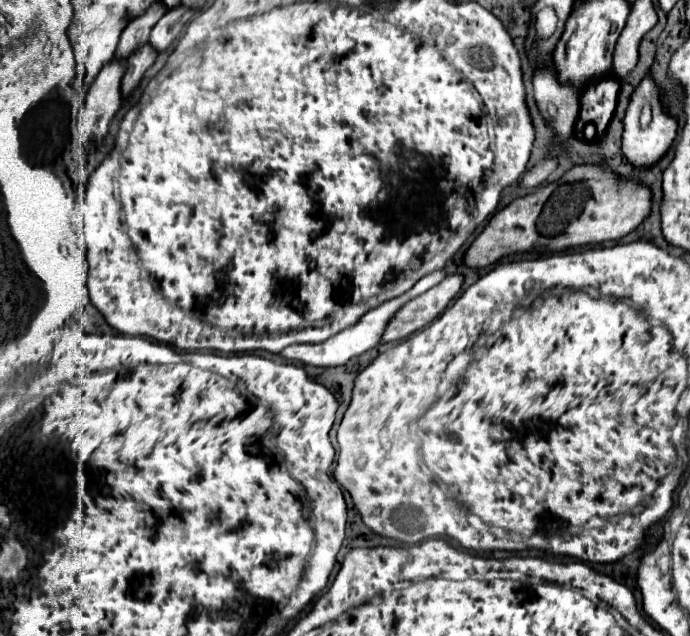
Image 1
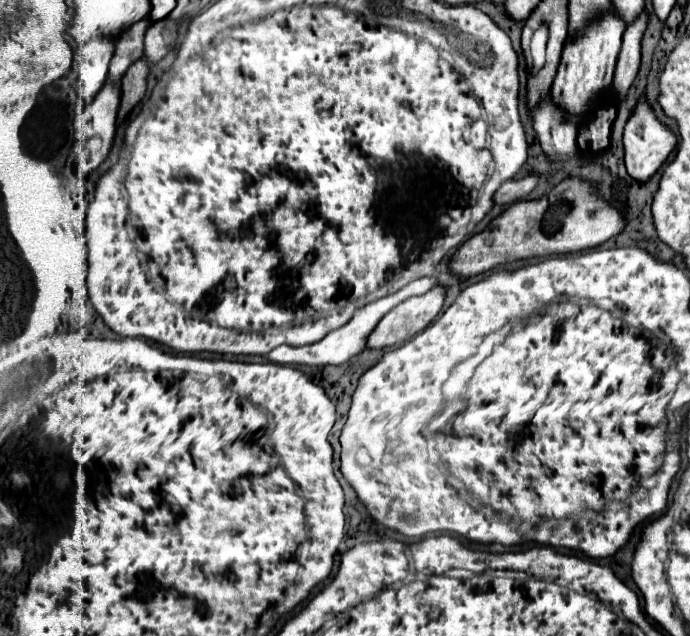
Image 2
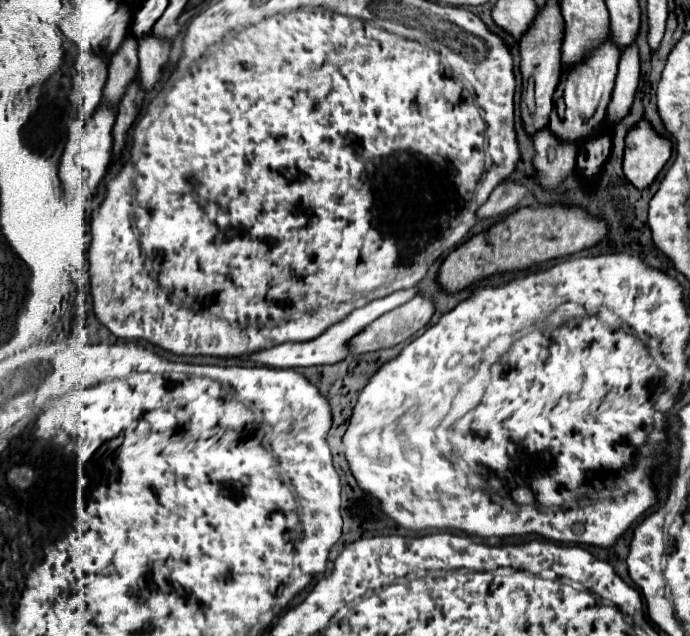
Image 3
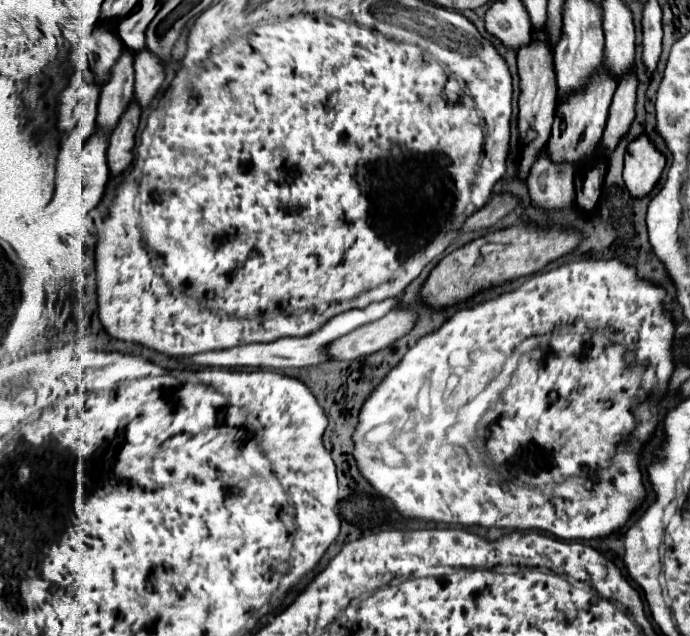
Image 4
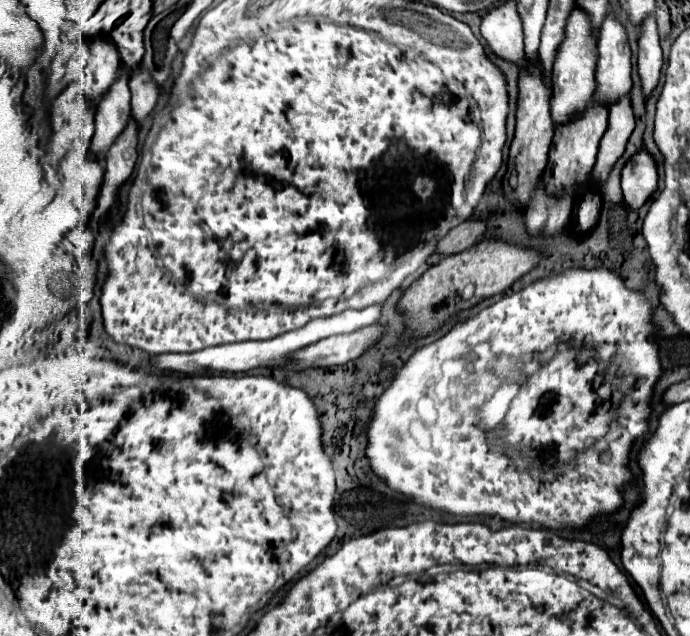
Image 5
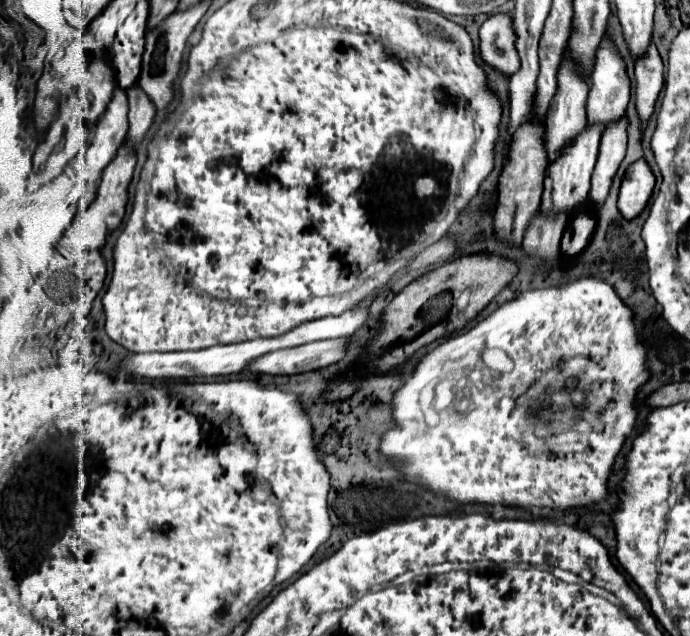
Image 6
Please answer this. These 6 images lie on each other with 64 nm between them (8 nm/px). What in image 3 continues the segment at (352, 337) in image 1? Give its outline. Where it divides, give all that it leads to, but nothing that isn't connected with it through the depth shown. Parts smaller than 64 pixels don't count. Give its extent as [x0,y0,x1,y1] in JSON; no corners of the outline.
[242,286,416,368]

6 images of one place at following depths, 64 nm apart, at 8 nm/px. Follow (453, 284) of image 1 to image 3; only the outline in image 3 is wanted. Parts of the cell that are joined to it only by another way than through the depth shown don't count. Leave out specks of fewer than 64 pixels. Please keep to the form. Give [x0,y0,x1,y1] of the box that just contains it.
[348,296,434,354]

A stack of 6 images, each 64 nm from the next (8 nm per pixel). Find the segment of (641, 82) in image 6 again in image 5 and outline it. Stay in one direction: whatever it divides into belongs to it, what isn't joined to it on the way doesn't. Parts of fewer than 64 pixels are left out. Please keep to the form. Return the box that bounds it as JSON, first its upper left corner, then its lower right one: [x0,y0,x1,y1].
[638,16,662,102]

